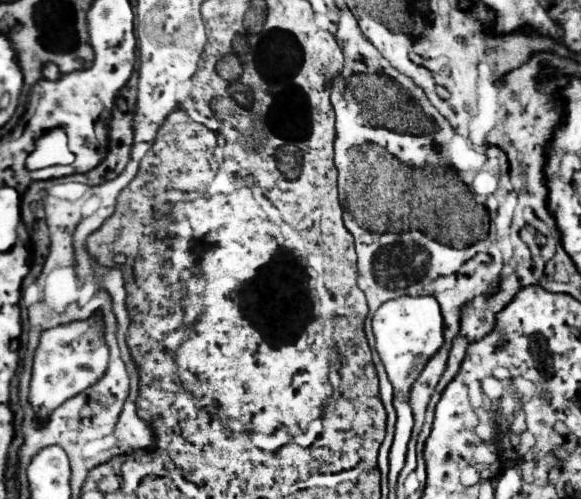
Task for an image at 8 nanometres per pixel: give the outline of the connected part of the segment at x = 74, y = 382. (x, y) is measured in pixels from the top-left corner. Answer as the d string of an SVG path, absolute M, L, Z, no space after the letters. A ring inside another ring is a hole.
M98 317L44 331L34 351L32 381L28 393L28 403L34 409L36 423L46 425L52 411L60 407L66 399L82 393L86 387L96 383L104 375L106 365L108 365L108 347L104 343L102 323Z

